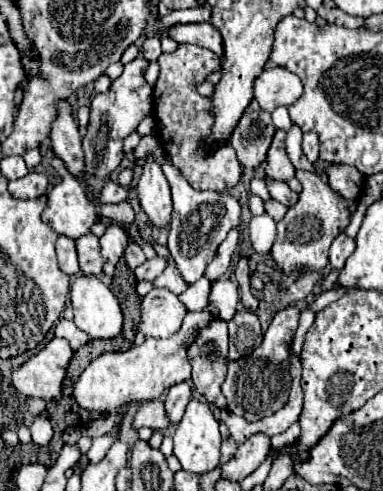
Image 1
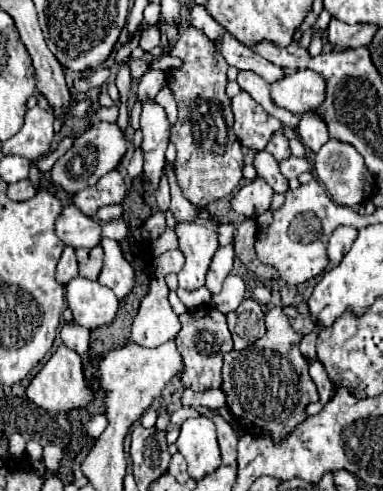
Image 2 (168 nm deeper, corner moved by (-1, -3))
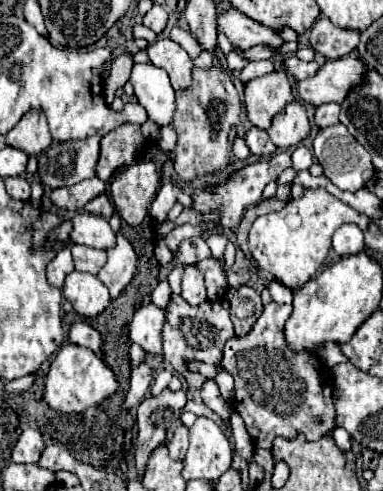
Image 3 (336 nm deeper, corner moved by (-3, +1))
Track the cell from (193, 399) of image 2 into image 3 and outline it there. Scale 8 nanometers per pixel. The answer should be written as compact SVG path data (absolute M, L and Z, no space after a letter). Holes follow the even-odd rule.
M221 371L215 379L213 379L221 391L221 397L225 401L231 401L235 397L235 391L233 391L233 377L227 373L227 371Z

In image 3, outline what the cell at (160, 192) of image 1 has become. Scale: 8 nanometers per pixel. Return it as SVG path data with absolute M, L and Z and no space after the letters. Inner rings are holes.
M135 63L129 81L135 89L139 105L145 107L149 119L159 127L169 125L175 113L175 91L169 83L167 73L163 73L163 69L155 65Z

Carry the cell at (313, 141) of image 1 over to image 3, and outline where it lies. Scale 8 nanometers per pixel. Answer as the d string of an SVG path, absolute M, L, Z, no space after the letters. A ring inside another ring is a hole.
M327 103L327 105L319 105L315 109L315 115L313 115L313 125L317 129L325 129L325 127L331 127L331 125L337 125L339 123L339 105L337 103Z

